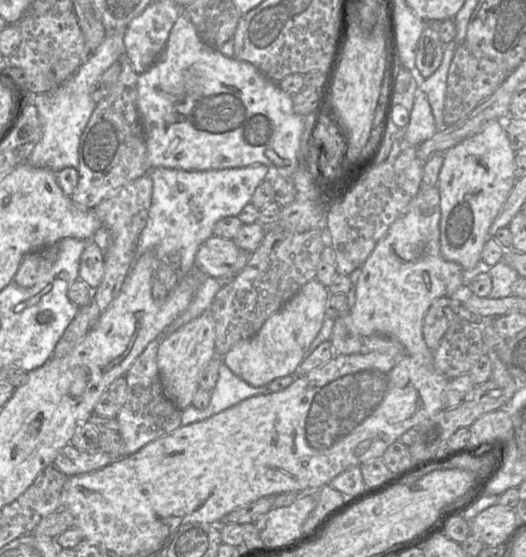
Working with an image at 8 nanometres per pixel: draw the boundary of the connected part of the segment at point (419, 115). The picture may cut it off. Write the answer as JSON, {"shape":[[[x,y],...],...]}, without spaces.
{"shape":[[[417,87],[409,124],[403,138],[410,144],[417,146],[431,138],[436,130],[435,120],[427,95]]]}

